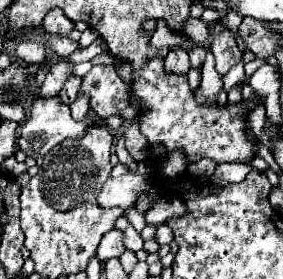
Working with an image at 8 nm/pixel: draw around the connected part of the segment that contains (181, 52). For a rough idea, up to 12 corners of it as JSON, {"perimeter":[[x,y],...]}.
{"perimeter":[[171,49],[165,57],[165,71],[185,75],[189,57],[185,49]]}

